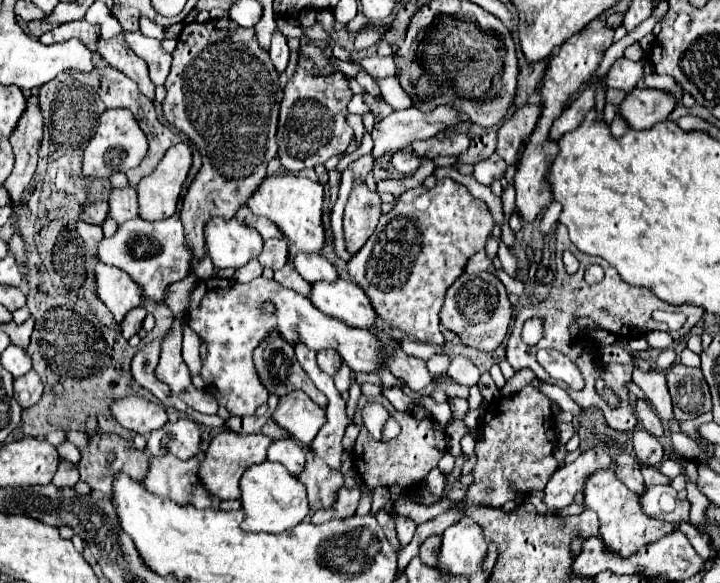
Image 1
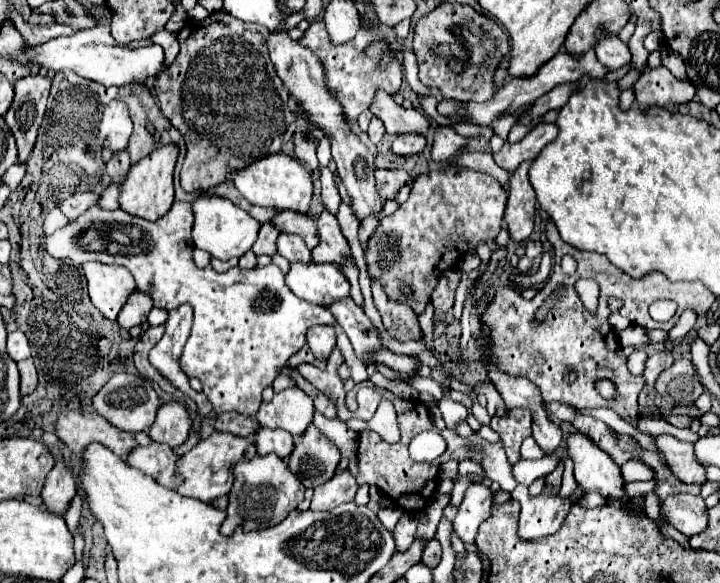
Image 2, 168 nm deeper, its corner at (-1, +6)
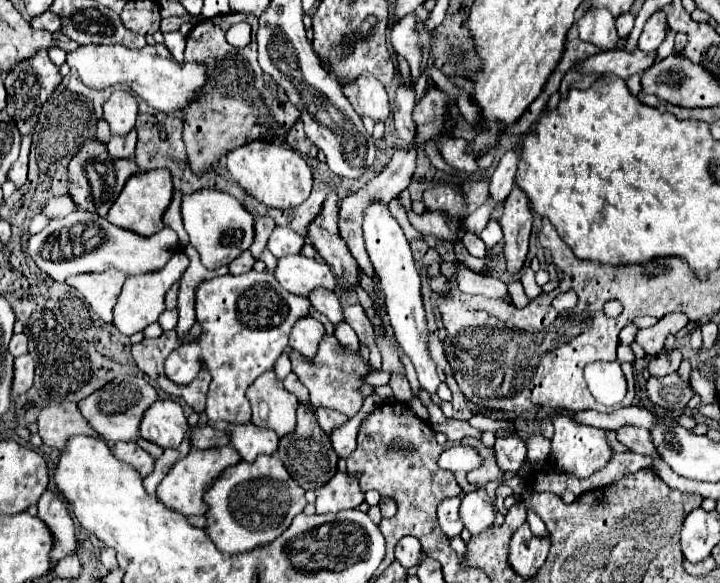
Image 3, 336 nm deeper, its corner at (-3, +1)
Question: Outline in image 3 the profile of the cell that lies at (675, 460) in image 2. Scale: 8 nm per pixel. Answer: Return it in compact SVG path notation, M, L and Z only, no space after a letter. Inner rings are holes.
M620 427L616 431L616 439L628 447L630 451L634 453L640 453L640 455L650 455L650 457L658 457L652 441L650 441L650 433L648 429L642 429L642 427Z

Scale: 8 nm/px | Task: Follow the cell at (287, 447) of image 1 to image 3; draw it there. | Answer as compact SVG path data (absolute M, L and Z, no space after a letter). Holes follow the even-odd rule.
M252 423L228 427L230 445L240 453L242 461L254 461L256 455L274 455L278 449L278 435L272 429L258 429Z

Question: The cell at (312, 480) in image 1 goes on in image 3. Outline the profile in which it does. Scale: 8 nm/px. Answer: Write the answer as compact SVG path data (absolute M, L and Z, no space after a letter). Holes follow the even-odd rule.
M300 403L300 407L298 407L298 421L296 421L294 433L288 433L286 437L280 437L276 455L280 457L280 461L284 463L288 473L290 473L290 467L292 467L292 477L306 491L322 487L336 473L338 455L336 455L336 451L330 443L330 437L320 429L314 411L310 407L306 407L304 403Z

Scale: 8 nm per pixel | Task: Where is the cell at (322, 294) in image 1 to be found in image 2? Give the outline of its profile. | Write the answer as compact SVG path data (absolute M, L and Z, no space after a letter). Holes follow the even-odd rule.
M294 262L286 274L286 284L296 296L320 306L350 298L350 282L334 264Z

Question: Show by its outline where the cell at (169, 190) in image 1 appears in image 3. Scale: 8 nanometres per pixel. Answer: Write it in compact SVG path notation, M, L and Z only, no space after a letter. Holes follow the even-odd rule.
M168 169L136 173L126 181L122 193L116 197L116 201L110 207L110 213L106 217L112 221L112 225L118 225L120 229L130 229L138 235L150 237L164 227L162 225L162 213L170 205L172 191L174 191L172 189L172 177L170 177Z

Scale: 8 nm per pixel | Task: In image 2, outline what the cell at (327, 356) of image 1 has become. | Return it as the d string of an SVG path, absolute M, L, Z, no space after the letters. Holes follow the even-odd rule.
M314 326L308 330L306 334L308 346L312 350L312 354L316 356L316 360L328 360L332 350L336 348L336 334L334 328L330 326Z

